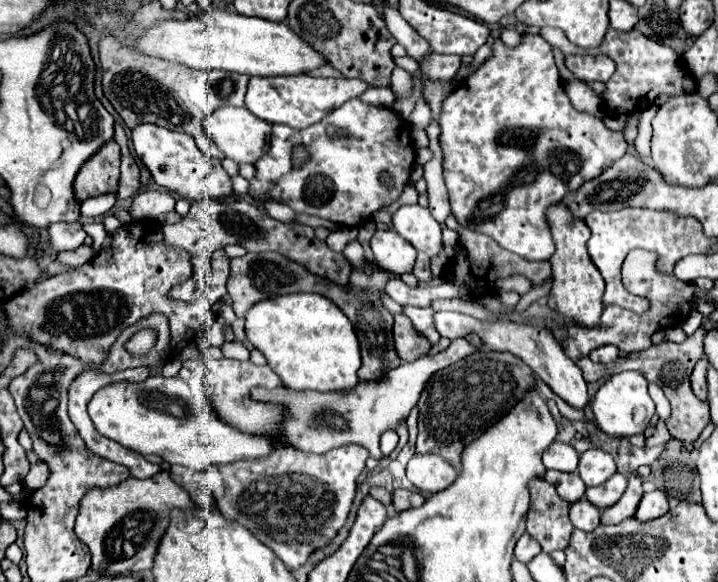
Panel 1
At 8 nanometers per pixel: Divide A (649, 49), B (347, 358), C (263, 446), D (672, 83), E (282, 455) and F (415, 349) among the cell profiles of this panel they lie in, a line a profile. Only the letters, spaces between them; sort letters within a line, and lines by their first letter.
A D
B
C
E
F

